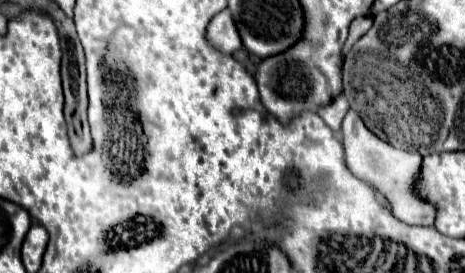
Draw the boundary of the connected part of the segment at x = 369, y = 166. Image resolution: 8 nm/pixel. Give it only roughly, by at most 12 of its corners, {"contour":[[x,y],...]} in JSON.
{"contour":[[352,109],[342,131],[354,177],[390,199],[396,219],[430,227],[436,209],[416,201],[420,153],[378,141]]}

